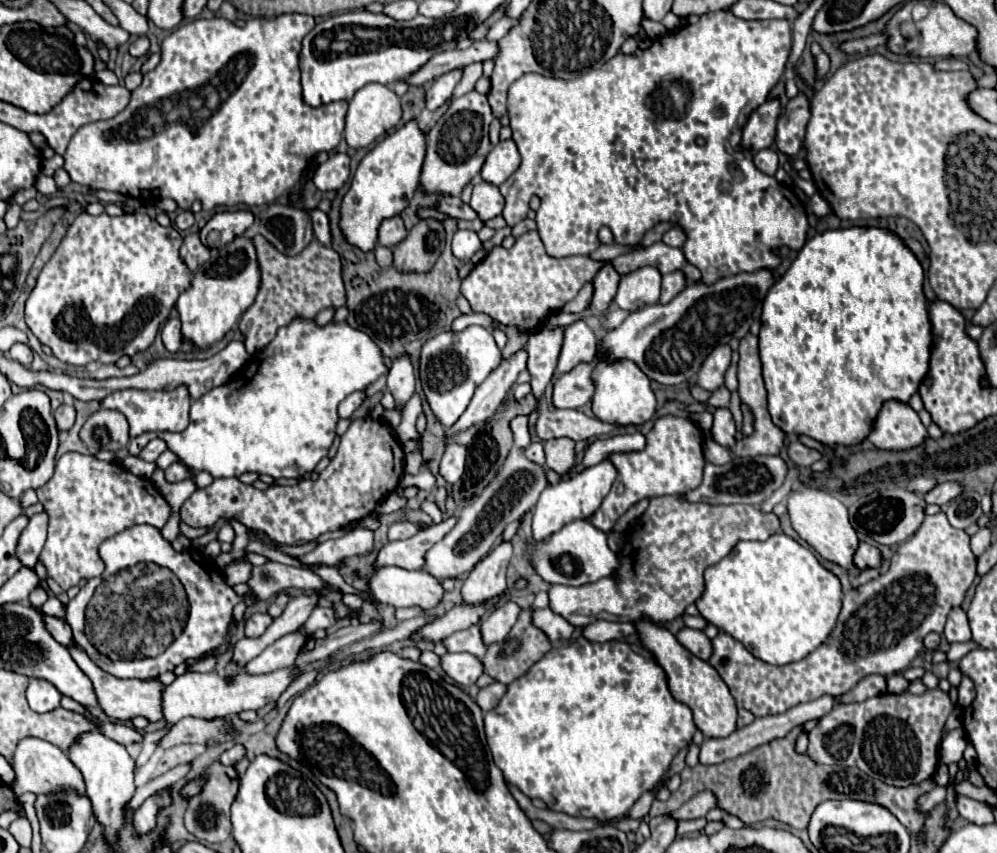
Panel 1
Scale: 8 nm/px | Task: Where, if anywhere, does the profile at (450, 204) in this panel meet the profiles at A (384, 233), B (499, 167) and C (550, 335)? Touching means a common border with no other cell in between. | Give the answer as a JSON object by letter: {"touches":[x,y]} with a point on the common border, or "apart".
{"A":"apart","B":"apart","C":"apart"}

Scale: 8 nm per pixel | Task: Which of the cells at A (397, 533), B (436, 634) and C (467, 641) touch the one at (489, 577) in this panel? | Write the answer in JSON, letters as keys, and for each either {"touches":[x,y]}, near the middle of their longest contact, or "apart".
{"A":"apart","B":{"touches":[477,605]},"C":"apart"}

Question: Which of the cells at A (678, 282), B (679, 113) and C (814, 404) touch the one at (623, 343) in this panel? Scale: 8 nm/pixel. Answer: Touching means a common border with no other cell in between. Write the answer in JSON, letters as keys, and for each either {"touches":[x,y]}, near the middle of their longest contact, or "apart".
{"A":{"touches":[673,297]},"B":{"touches":[733,275]},"C":{"touches":[764,298]}}

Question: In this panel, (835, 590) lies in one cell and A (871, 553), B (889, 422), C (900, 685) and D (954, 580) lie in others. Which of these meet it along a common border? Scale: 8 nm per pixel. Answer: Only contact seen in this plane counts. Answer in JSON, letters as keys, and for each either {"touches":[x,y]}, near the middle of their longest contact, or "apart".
{"A":"apart","B":"apart","C":"apart","D":{"touches":[788,662]}}

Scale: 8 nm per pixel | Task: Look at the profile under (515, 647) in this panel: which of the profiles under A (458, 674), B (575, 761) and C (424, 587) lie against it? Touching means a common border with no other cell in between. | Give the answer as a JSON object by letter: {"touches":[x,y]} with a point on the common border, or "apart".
{"A":{"touches":[483,664]},"B":{"touches":[530,666]},"C":"apart"}

